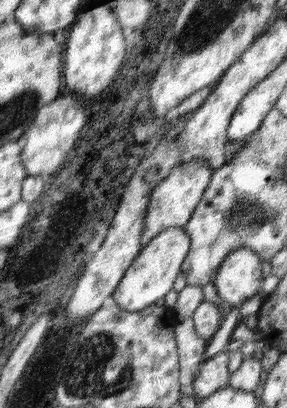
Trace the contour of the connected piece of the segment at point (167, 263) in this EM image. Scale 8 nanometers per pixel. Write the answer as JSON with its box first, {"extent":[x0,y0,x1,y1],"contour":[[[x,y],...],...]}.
{"extent":[111,227,190,312],"contour":[[[171,227],[154,236],[129,265],[111,299],[124,311],[137,312],[157,302],[159,298],[164,298],[181,274],[181,265],[189,252],[189,247],[190,238],[185,235],[183,227]]]}

